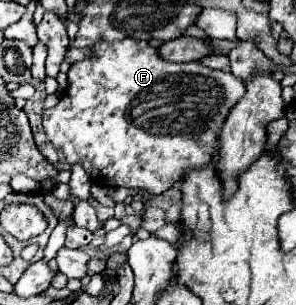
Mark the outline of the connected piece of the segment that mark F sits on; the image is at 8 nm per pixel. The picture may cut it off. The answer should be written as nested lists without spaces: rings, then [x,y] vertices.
[[[125,38],[121,42],[97,42],[97,46],[93,46],[93,58],[83,58],[81,62],[71,64],[67,76],[69,76],[69,84],[67,90],[61,94],[57,106],[45,110],[43,114],[43,128],[47,138],[51,140],[51,144],[63,152],[67,164],[81,164],[85,168],[85,172],[89,174],[93,184],[103,182],[103,185],[109,187],[126,187],[126,188],[143,188],[149,190],[151,194],[163,194],[165,190],[169,190],[175,182],[183,180],[183,174],[187,174],[189,168],[193,170],[201,170],[205,166],[209,166],[213,162],[213,156],[217,152],[217,136],[225,124],[225,118],[229,116],[229,110],[233,110],[233,106],[245,96],[245,82],[237,76],[233,76],[231,72],[225,70],[213,70],[207,68],[199,62],[183,62],[183,64],[171,64],[165,62],[161,58],[157,58],[157,50],[147,46],[145,40],[137,40],[137,38]]]

